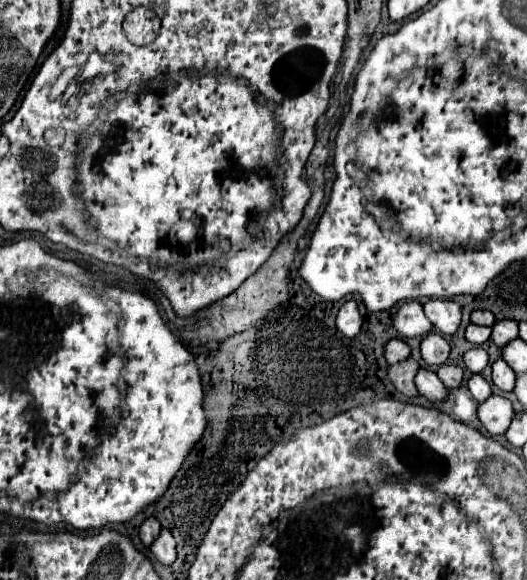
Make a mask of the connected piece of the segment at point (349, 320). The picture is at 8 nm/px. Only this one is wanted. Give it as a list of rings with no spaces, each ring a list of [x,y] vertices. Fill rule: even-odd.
[[[351,299],[347,301],[339,313],[337,313],[337,329],[345,335],[345,337],[355,337],[361,329],[361,315],[359,315],[359,307],[357,303]]]

